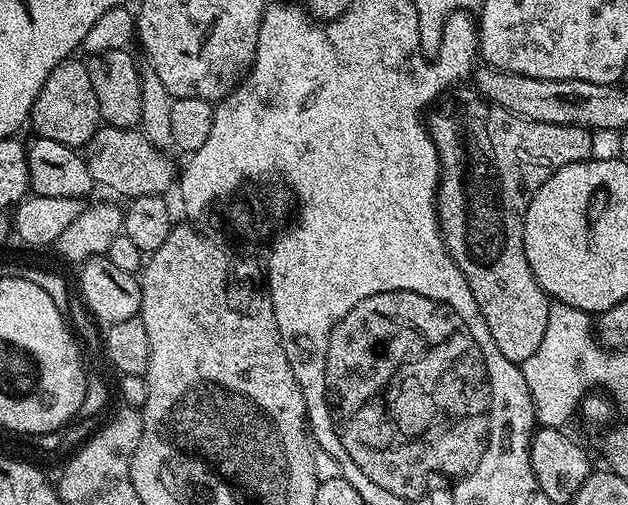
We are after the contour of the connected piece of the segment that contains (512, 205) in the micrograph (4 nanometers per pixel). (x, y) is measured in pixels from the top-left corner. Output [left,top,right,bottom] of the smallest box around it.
[428,93,594,365]

